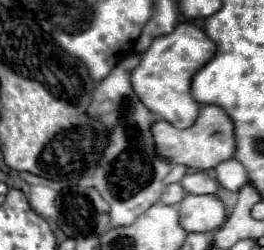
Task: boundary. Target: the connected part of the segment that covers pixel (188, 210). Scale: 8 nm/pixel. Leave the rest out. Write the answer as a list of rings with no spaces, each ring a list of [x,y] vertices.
[[[186,195],[184,201],[180,201],[178,211],[180,225],[188,233],[212,233],[226,221],[224,203],[218,197]]]

